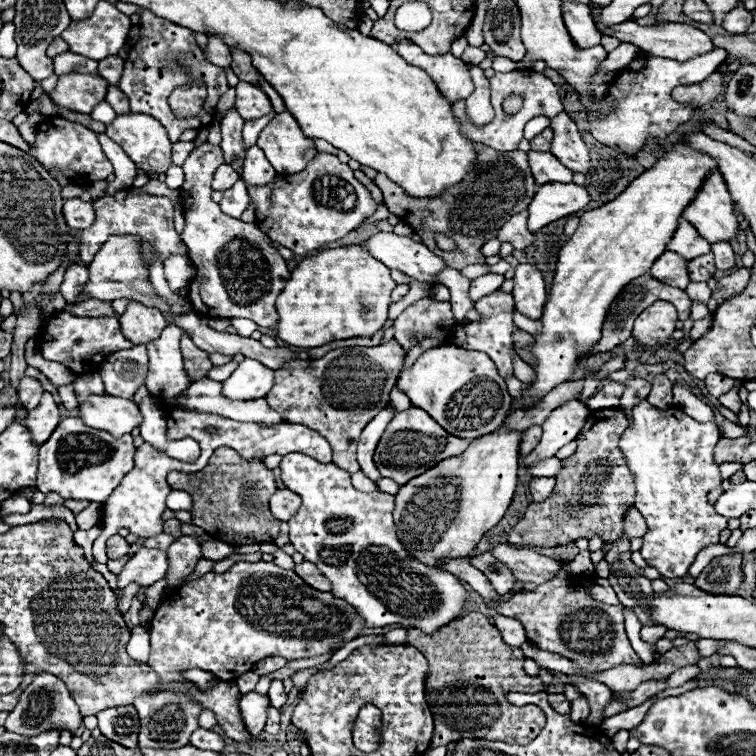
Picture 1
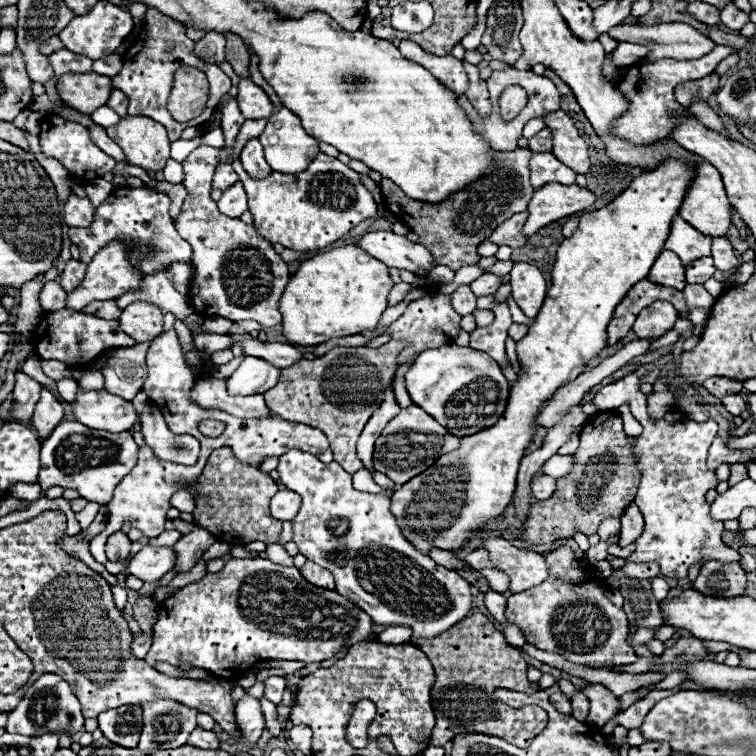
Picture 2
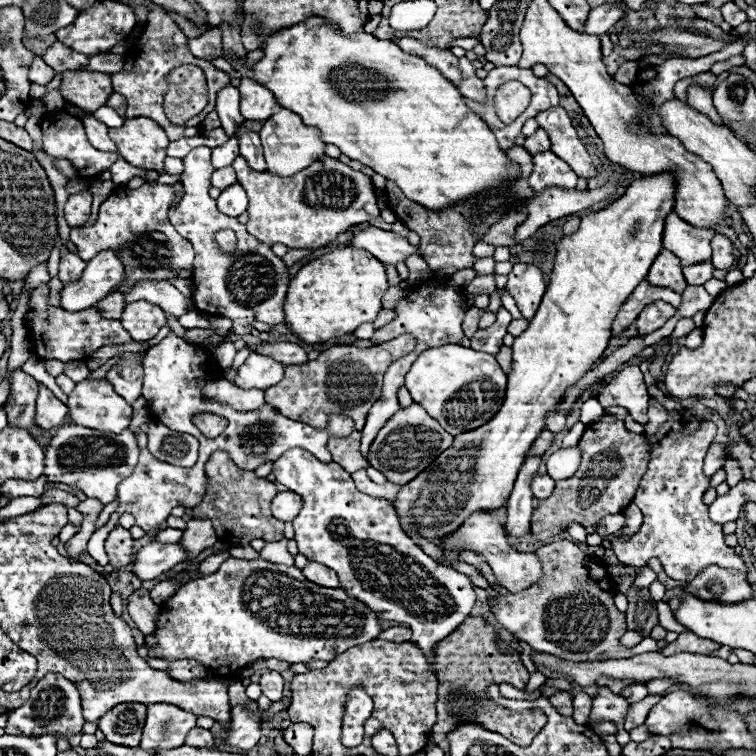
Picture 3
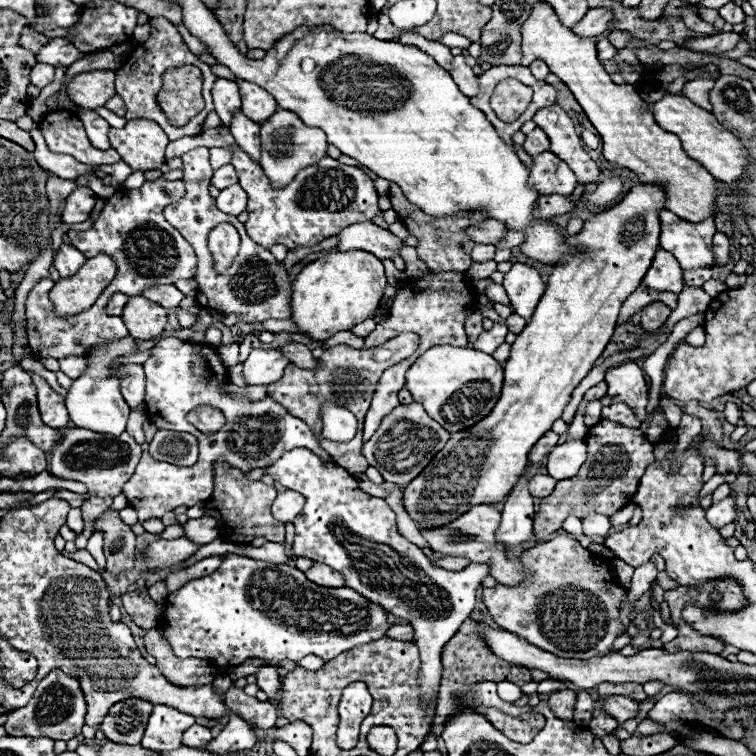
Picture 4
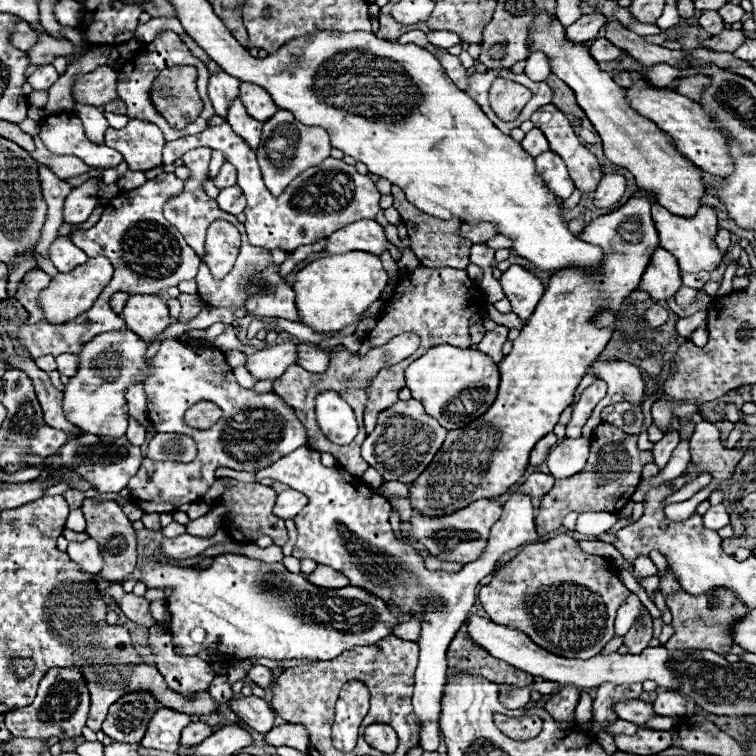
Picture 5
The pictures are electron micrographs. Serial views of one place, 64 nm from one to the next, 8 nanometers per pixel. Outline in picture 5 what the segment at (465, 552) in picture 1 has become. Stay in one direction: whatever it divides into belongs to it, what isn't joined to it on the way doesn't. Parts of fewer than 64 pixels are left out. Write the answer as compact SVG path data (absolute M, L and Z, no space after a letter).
M636 192L620 210L598 216L578 234L604 250L600 272L588 274L568 268L550 278L534 314L514 340L512 352L498 362L500 386L494 404L468 426L450 430L428 470L412 482L410 496L416 510L450 514L476 498L496 498L522 478L532 448L554 430L564 408L572 404L574 390L588 372L588 362L598 358L612 338L612 330L592 326L592 318L602 308L618 310L622 306L622 300L636 290L652 248L658 246L650 216L654 202L652 194Z

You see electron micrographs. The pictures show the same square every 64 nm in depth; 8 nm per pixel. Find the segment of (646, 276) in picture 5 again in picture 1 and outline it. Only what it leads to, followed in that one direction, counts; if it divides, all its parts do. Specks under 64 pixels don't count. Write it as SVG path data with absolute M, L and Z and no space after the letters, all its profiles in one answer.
M668 250L654 262L650 274L656 280L666 282L668 286L674 286L674 288L684 290L688 286L688 262L684 262L680 254L672 254Z

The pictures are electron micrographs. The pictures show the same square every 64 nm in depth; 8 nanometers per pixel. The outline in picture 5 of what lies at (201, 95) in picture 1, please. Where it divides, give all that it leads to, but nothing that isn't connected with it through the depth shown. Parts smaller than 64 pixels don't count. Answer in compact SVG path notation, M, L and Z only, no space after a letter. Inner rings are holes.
M174 66L158 74L152 86L152 104L166 118L172 128L184 128L194 122L202 110L202 100L196 90L196 68L194 66ZM168 86L174 90L174 98L162 98L156 88Z

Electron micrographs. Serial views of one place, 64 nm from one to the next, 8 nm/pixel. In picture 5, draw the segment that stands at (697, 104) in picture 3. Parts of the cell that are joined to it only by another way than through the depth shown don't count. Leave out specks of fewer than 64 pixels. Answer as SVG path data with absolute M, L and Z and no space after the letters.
M678 76L676 82L678 82L676 92L680 92L680 94L688 96L690 100L698 102L700 90L708 84L708 78L706 76Z

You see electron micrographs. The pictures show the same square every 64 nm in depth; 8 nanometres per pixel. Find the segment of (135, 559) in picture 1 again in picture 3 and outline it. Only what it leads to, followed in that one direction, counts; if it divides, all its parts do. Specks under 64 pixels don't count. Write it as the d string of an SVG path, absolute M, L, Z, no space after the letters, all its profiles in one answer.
M150 542L136 554L134 572L144 582L168 572L182 560L186 560L186 548L180 542L176 544Z

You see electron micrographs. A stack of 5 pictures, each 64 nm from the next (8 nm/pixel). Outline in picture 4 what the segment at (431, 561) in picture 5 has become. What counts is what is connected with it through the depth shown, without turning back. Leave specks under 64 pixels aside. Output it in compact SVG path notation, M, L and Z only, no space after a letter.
M438 558L432 564L438 566L438 568L444 568L444 570L454 570L454 572L458 572L458 570L468 566L466 558Z

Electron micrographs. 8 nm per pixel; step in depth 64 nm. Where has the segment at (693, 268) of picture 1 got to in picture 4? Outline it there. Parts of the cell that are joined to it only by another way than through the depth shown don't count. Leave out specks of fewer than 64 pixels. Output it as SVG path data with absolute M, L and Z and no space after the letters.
M700 268L700 270L684 270L684 284L702 288L706 280L712 278L712 268Z

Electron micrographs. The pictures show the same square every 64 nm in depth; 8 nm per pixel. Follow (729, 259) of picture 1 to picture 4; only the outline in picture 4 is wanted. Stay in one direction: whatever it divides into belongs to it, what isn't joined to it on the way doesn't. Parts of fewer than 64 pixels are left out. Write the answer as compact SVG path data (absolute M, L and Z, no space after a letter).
M724 232L714 234L714 254L716 254L716 266L722 266L730 258L730 238Z

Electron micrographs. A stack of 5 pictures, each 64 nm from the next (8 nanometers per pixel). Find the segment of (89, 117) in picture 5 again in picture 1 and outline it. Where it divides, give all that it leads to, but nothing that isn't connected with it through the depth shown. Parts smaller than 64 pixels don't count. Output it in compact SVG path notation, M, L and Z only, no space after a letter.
M98 134L98 142L104 150L104 154L110 158L110 162L114 164L114 176L116 180L110 182L106 194L116 194L124 188L132 186L132 180L136 176L136 166L134 162L124 154L124 150L120 146L116 146L116 142L112 142L106 134Z

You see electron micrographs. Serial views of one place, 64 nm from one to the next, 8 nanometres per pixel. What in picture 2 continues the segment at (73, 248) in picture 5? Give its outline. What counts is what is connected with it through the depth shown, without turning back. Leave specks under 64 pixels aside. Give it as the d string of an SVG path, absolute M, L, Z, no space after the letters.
M68 260L66 266L64 266L64 272L60 276L60 284L62 288L68 292L68 290L74 290L78 286L78 282L84 278L86 274L86 264L80 262L80 260Z

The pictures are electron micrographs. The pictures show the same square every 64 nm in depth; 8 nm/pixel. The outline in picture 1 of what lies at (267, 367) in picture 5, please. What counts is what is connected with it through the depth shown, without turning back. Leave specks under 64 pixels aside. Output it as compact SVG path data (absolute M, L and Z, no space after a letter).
M246 358L232 372L228 380L224 380L224 394L228 398L264 398L268 390L274 386L274 370L266 368L258 360Z

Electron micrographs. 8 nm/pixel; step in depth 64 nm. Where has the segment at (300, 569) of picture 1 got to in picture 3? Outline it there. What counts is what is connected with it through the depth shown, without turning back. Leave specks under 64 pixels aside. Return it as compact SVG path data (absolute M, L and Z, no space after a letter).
M310 562L302 572L310 582L316 582L318 586L324 586L324 588L338 588L340 586L338 574L334 570L330 570L328 566L324 566L324 564Z

